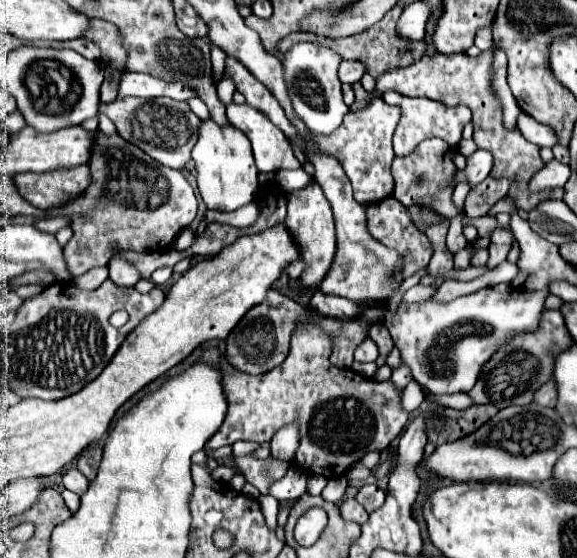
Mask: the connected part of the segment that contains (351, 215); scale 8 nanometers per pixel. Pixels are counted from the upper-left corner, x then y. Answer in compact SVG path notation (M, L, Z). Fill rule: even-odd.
M308 154L308 160L316 168L316 182L324 190L326 198L330 200L334 220L336 220L336 238L338 238L338 252L332 262L328 276L322 280L320 290L326 294L344 296L348 300L378 300L386 302L392 296L392 284L396 282L396 274L402 270L402 258L396 250L386 248L384 244L376 242L368 228L366 228L366 210L354 200L352 186L348 176L344 174L342 166L336 158L326 154Z

